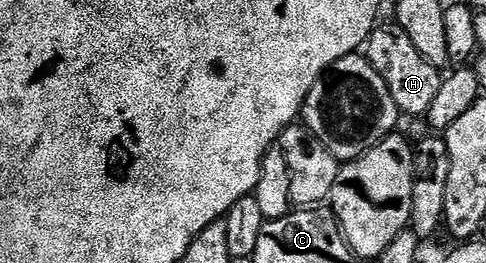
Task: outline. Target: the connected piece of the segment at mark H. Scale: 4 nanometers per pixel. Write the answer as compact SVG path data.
M397 23L377 24L376 28L372 30L372 34L368 36L366 56L374 67L374 71L378 71L378 75L382 75L382 83L386 83L386 87L390 90L390 95L400 108L401 114L405 118L423 118L428 112L430 103L434 103L434 98L438 96L442 73L418 51L402 26Z

